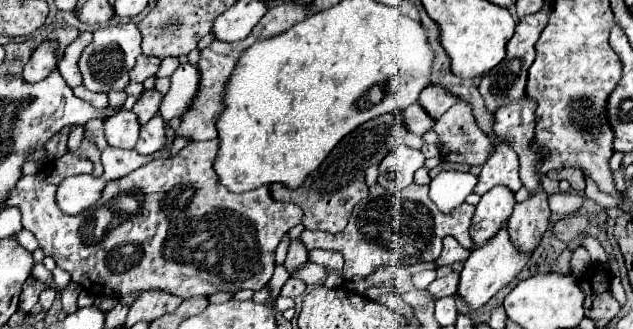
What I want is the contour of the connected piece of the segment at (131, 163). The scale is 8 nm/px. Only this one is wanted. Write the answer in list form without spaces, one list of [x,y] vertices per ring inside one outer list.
[[[171,145],[167,148],[157,151],[149,156],[139,156],[139,152],[135,150],[121,150],[121,148],[111,148],[107,146],[105,150],[101,150],[101,162],[103,162],[103,180],[115,180],[115,178],[123,178],[129,172],[133,172],[135,168],[147,164],[149,160],[156,158],[166,159],[170,155]]]

